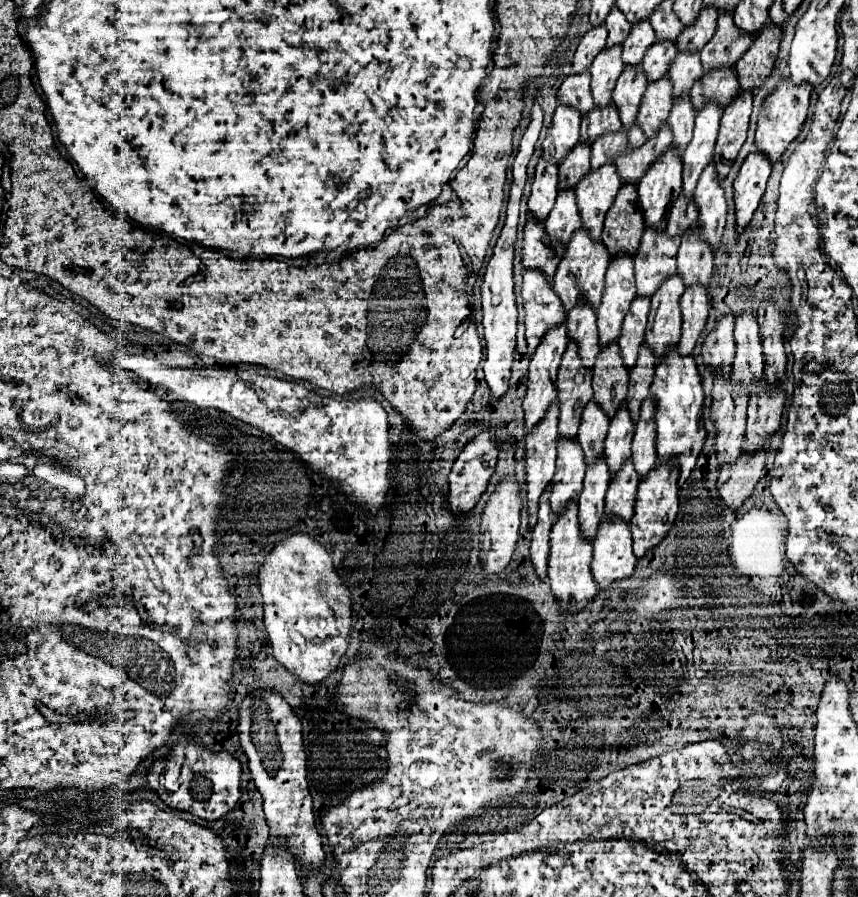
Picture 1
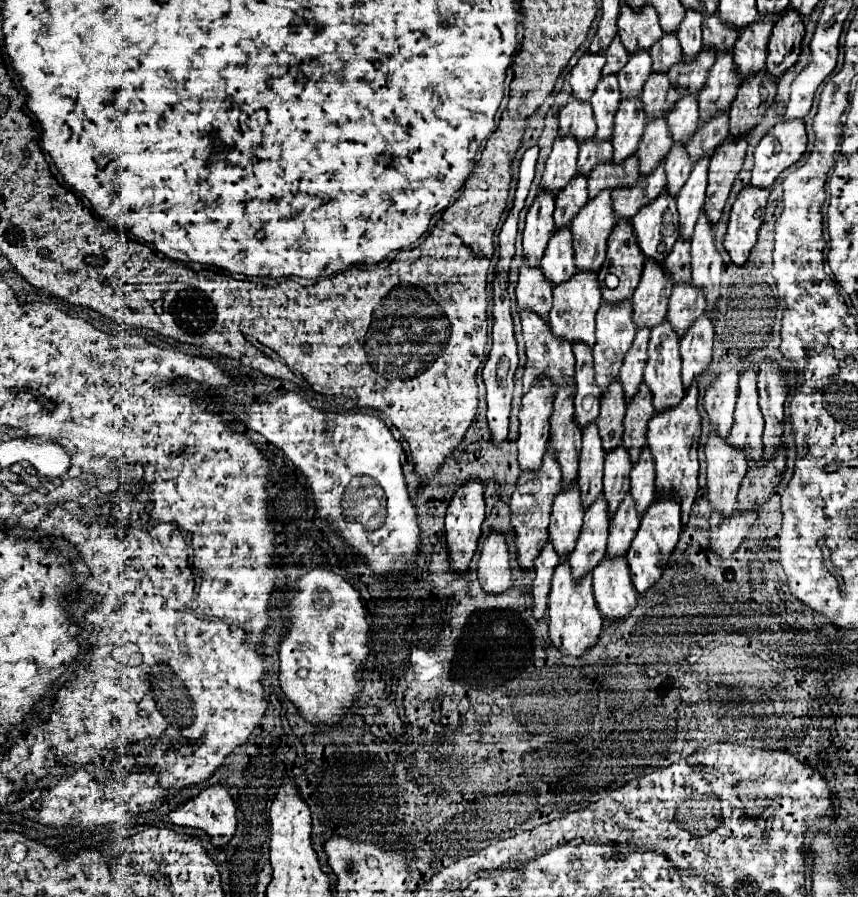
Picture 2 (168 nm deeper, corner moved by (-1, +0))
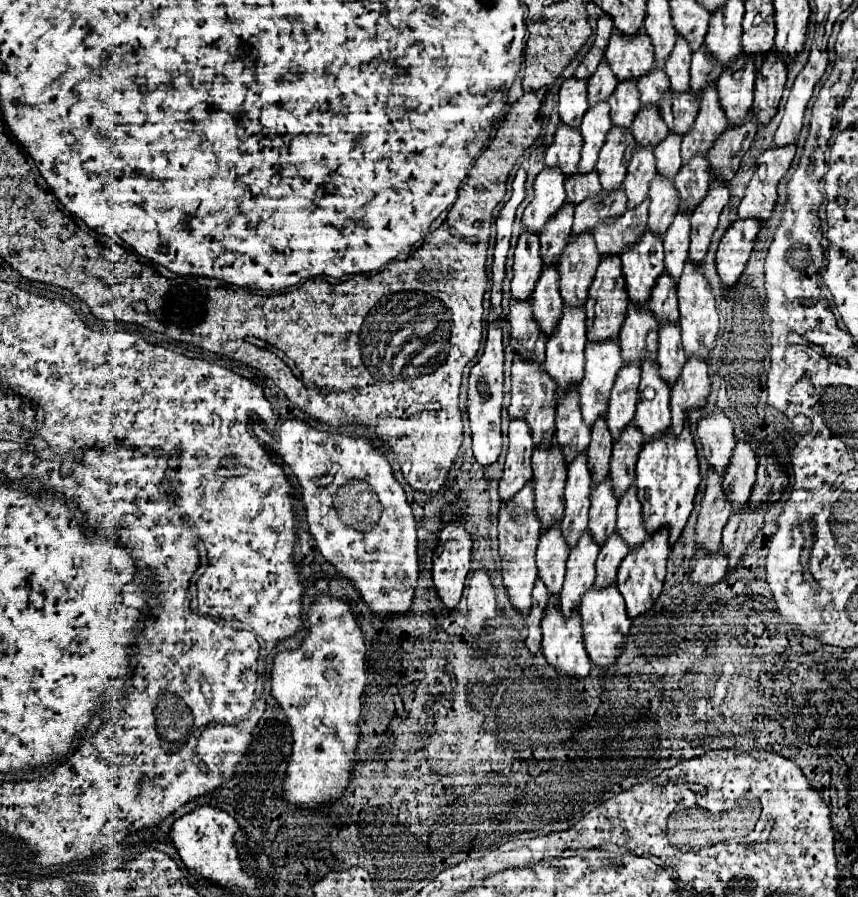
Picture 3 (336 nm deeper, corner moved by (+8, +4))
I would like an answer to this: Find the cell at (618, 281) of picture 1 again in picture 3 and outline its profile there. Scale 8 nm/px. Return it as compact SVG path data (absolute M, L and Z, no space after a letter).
M589 342L585 348L585 358L587 358L587 362L585 362L585 376L579 386L579 404L581 404L583 422L591 428L599 418L607 416L611 388L623 366L623 358L621 358L621 350L619 350L617 342L597 342L597 344Z

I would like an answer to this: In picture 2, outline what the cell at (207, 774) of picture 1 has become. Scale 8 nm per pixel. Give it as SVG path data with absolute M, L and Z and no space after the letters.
M216 782L168 814L176 826L204 830L214 846L224 846L236 830L236 806L228 786Z

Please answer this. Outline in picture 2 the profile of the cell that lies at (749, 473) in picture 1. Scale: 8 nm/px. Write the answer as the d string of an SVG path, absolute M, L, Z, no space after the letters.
M748 508L748 510L734 510L730 516L718 516L718 514L722 514L722 512L714 510L712 518L710 518L710 546L722 558L728 558L740 546L740 542L748 536L750 526L756 522L756 510L752 510L752 508Z

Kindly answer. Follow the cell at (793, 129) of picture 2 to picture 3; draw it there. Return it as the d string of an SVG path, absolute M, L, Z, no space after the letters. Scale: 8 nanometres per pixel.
M795 146L771 148L759 156L753 178L745 190L745 198L739 204L741 220L755 218L763 224L771 218L771 212L779 198L777 186L791 168L793 156L795 156Z

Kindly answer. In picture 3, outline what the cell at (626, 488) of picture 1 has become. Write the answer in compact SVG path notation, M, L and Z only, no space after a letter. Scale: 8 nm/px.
M613 534L613 538L609 538L609 542L605 542L605 546L601 548L599 558L597 558L597 578L595 578L597 588L607 588L615 582L619 564L627 554L629 554L629 546L625 546L625 542L621 542L619 534Z

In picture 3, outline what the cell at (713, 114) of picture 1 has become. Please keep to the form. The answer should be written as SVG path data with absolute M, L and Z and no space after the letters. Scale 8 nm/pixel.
M677 212L671 228L663 238L665 272L673 278L673 282L679 282L681 270L689 258L689 230L691 230L689 216L683 212Z

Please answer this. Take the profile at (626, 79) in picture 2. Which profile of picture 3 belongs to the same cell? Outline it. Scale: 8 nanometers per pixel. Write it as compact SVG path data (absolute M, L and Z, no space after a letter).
M619 82L613 98L609 98L611 106L611 124L619 128L629 128L635 116L641 110L637 84L635 82Z

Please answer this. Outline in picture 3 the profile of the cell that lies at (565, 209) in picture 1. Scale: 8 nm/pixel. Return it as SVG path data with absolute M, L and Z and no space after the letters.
M545 266L533 292L533 318L539 324L539 330L547 338L555 332L557 322L563 314L563 300L559 296L559 278L555 266Z

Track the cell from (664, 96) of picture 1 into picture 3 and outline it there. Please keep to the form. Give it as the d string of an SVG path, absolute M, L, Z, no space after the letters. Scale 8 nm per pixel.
M637 146L629 162L627 176L623 180L623 190L627 194L627 208L639 206L645 196L649 196L649 184L655 178L655 156L653 146Z

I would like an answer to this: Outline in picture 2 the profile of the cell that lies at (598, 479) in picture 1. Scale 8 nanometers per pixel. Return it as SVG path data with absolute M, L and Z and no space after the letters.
M602 494L586 508L584 524L580 538L576 542L574 552L570 554L570 566L574 570L574 578L588 574L606 554L608 540L608 502Z

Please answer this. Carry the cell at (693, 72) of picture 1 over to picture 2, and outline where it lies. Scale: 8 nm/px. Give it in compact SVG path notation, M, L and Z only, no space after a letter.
M686 90L686 94L678 98L674 108L668 112L668 120L674 138L682 138L682 142L686 142L686 138L690 138L690 130L698 128L698 96Z

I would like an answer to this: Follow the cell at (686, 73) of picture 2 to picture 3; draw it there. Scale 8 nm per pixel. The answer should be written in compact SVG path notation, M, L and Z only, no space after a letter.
M665 92L665 96L661 98L661 116L669 126L669 132L685 136L695 122L699 110L697 106L699 100L695 100L693 92L685 92L685 94Z

